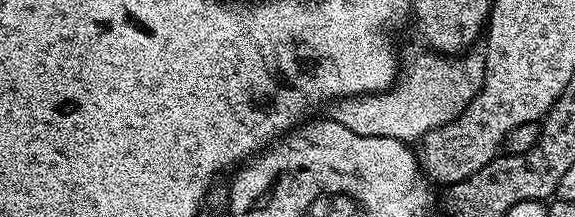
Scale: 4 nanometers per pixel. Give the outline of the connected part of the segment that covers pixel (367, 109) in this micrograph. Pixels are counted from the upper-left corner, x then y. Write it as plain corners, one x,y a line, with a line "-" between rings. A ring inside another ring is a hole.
475,51
466,55
430,55
415,57
404,64
401,76
384,93
369,93
348,97
334,106
334,120
357,135
373,135
388,142
418,142
429,131
448,125
465,111
465,107
479,94
484,58

